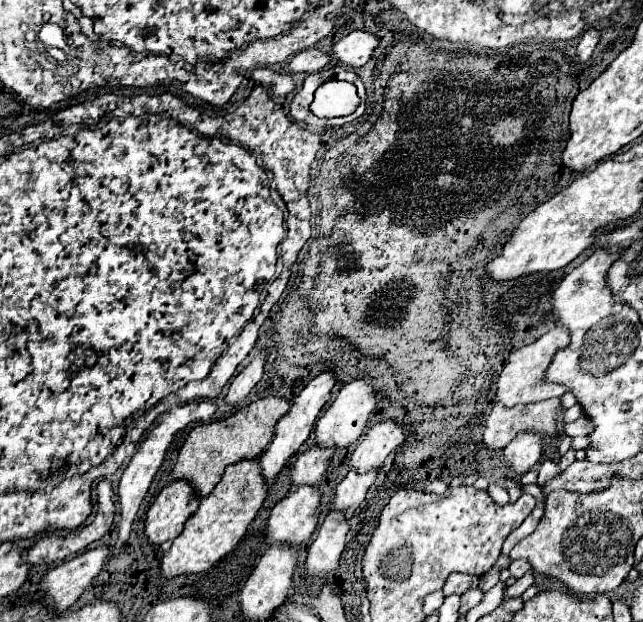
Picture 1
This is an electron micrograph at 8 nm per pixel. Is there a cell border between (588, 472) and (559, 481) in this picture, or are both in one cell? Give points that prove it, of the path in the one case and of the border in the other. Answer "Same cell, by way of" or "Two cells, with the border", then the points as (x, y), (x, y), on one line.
Same cell, by way of (563, 479)

